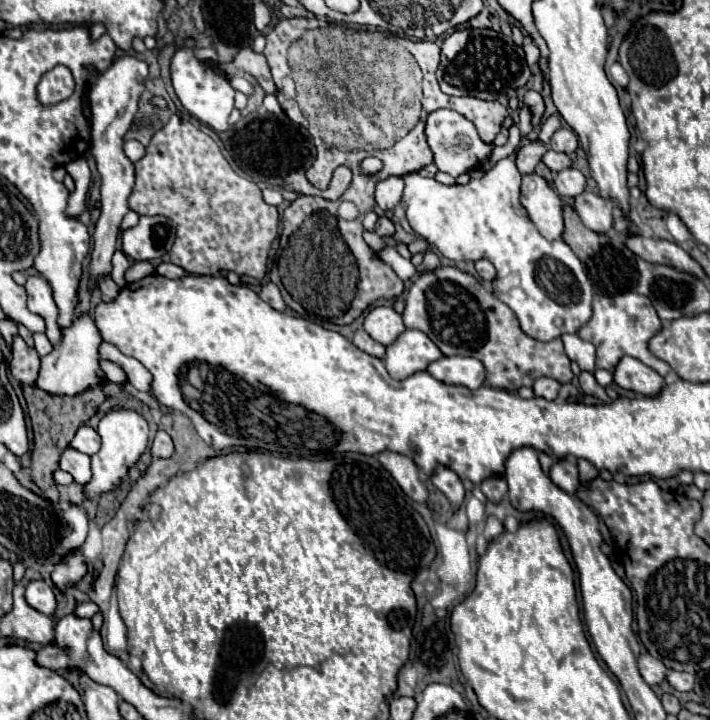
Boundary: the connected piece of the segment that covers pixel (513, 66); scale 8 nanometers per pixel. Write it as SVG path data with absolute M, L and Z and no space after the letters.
M456 29L442 43L442 55L438 65L438 83L448 95L472 95L478 99L494 101L508 89L518 89L530 79L530 69L524 59L522 47L518 47L512 35L504 35L494 29Z

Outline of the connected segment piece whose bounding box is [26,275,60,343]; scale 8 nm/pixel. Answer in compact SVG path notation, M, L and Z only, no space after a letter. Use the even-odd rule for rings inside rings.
M38 275L38 277L28 277L26 293L28 293L28 309L32 313L38 313L46 321L48 339L52 343L58 343L60 331L58 331L58 325L56 325L56 305L54 305L54 299L52 299L52 289Z

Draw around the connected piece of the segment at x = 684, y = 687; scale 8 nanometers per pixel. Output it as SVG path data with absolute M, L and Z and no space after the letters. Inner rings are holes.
M668 671L668 683L676 689L676 691L692 691L694 687L694 675L692 673L684 673L684 671Z

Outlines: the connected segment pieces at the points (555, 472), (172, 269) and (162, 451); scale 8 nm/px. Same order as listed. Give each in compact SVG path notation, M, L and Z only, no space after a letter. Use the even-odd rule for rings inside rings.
M572 457L566 459L558 459L552 467L550 467L550 479L568 495L574 495L576 487L580 485L580 477L578 477L578 469Z
M160 263L156 267L156 273L164 275L164 277L170 277L170 279L178 279L178 277L186 275L186 271L180 265L174 265L174 263Z
M158 429L158 433L154 435L154 441L152 441L152 457L170 457L174 453L174 443L170 439L170 435L162 429Z

